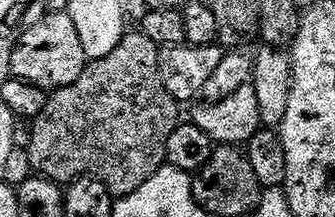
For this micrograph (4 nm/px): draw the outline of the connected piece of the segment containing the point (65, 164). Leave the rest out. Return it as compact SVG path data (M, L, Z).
M140 33L123 34L120 45L103 59L95 59L72 85L59 87L47 98L43 111L33 120L30 131L30 155L33 170L43 179L69 185L75 179L89 177L104 184L111 196L131 195L166 163L168 137L180 125L179 104L167 94L158 72L160 49Z

